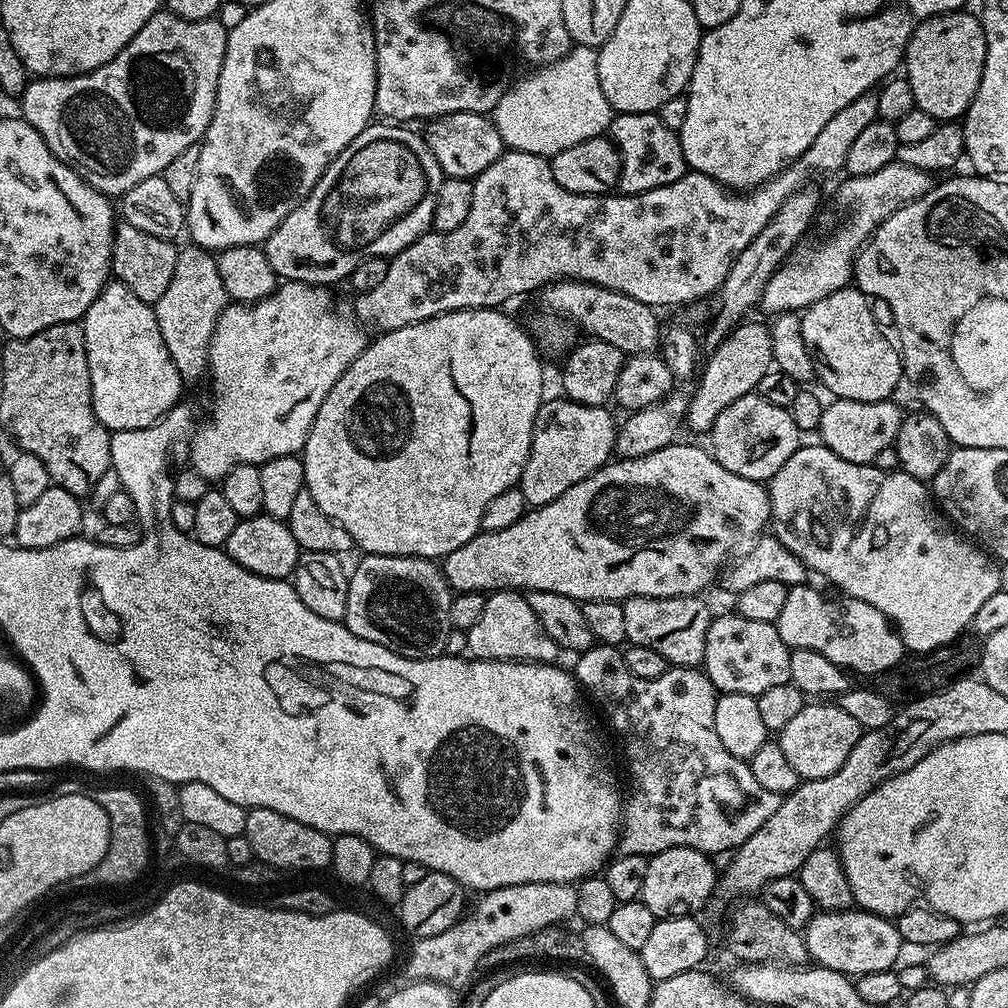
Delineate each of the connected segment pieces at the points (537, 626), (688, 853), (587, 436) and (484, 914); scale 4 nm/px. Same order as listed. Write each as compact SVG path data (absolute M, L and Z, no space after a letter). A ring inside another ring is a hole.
M516 590L493 592L484 600L477 620L466 630L468 633L469 657L477 660L510 660L513 662L527 662L530 664L556 664L562 650L542 630L542 622L534 610L530 610L527 595Z
M674 846L670 850L662 850L657 856L649 859L646 866L646 882L642 885L642 894L639 900L650 909L657 920L666 918L682 918L683 916L696 916L708 904L712 891L718 888L718 868L712 865L713 857L706 852L699 852L686 846Z
M567 398L560 400L545 399L538 410L538 418L534 418L534 434L530 442L530 458L526 458L526 466L520 475L519 488L532 508L541 508L557 500L570 486L582 482L590 474L604 467L613 459L616 447L616 433L618 420L615 420L607 411L607 407L586 406Z
M526 882L518 886L502 886L479 897L476 909L469 911L450 930L433 934L413 943L408 956L409 981L429 980L445 984L453 990L467 989L477 975L482 958L498 946L506 946L526 934L563 925L573 919L578 910L576 884L562 882ZM473 975L473 976L472 976Z

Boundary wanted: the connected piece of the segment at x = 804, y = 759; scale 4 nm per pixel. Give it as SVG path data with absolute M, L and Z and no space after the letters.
M808 702L804 709L778 733L782 754L786 754L790 766L798 770L801 781L830 778L850 758L850 750L858 742L862 729L857 720L850 718L836 702Z

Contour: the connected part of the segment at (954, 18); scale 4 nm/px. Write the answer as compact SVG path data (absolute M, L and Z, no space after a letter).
M967 10L932 16L912 31L902 61L903 75L914 90L916 107L938 122L956 122L967 112L986 62L986 34L979 15Z

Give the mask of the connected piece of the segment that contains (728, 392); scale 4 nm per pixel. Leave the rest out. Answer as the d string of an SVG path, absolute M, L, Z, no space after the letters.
M741 322L711 349L712 357L705 359L702 371L695 381L696 389L691 389L688 398L687 427L696 432L711 433L714 422L730 402L755 393L762 374L773 371L771 354L771 330L767 323L748 324Z

